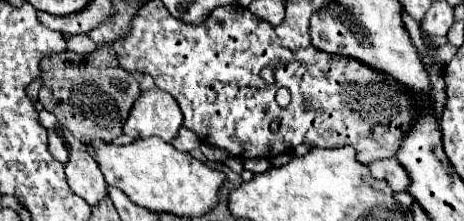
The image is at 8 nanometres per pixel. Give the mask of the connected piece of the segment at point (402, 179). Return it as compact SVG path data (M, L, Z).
M381 159L369 163L371 175L377 179L385 179L393 191L405 191L411 185L411 177L407 175L405 167L397 159Z

